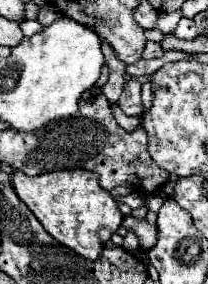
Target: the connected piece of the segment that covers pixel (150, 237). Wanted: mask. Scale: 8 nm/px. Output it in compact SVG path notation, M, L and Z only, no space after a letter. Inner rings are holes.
M127 216L127 218L123 218L123 226L127 230L133 230L139 236L139 242L141 242L143 250L149 250L149 248L155 246L155 242L157 242L157 228L155 228L155 224L149 224L145 220L135 220L135 218Z

